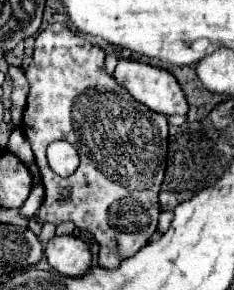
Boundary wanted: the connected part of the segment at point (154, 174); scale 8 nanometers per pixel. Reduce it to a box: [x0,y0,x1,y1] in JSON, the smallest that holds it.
[21,24,167,268]

